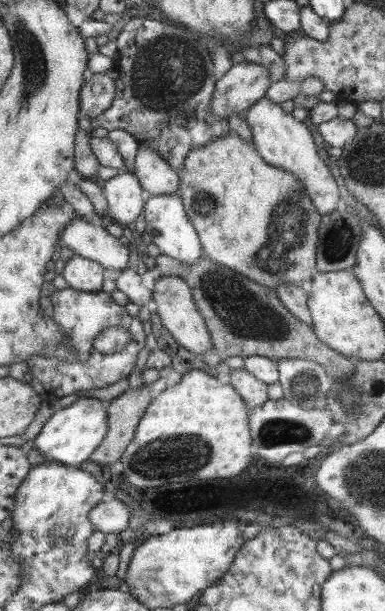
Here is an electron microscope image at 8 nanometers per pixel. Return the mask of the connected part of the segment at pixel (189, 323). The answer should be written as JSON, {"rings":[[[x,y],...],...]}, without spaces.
{"rings":[[[175,275],[159,277],[154,281],[152,288],[152,302],[156,304],[156,313],[161,324],[174,340],[195,354],[203,354],[212,350],[211,337],[208,333],[204,317],[196,307],[195,300],[192,299],[191,288],[184,279]]]}

